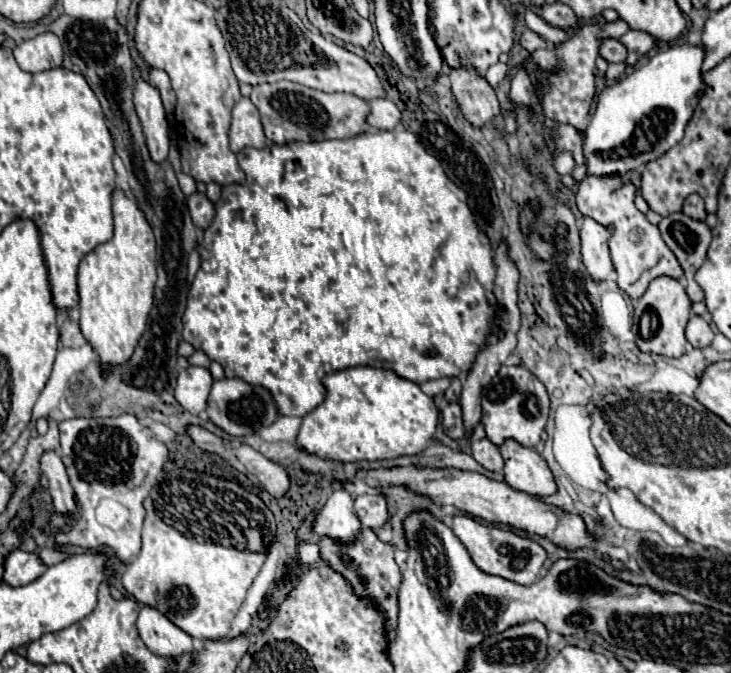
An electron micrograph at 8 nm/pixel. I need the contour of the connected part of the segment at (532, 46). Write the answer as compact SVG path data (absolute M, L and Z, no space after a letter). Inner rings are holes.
M524 30L524 32L522 32L520 44L522 44L526 50L530 50L530 52L540 50L540 48L546 48L546 42L544 42L536 32L532 32L532 30Z

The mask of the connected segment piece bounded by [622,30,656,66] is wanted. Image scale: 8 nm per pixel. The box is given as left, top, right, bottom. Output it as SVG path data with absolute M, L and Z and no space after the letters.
M628 30L622 38L626 38L626 48L628 48L628 60L626 62L628 66L634 66L656 42L650 34L636 30Z

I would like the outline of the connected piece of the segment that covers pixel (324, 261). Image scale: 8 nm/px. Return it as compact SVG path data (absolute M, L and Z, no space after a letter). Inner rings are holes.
M376 130L376 132L362 132L358 136L352 138L344 138L344 140L322 140L322 142L288 142L288 144L272 144L266 148L242 148L238 152L238 162L240 168L246 172L246 182L244 184L228 184L222 188L222 196L216 202L216 216L210 222L210 226L204 230L204 238L198 244L198 252L202 258L200 270L192 282L190 288L190 296L186 300L186 310L182 314L182 336L188 344L194 346L194 350L202 350L210 360L218 362L224 368L226 378L242 378L244 382L252 384L252 386L262 386L266 388L278 408L280 416L306 416L312 408L316 408L316 404L320 404L322 400L322 376L336 372L336 370L344 370L344 368L352 368L352 366L374 366L374 368L384 368L384 370L392 370L396 376L406 378L410 382L422 384L428 380L438 380L444 376L458 376L460 370L468 370L472 366L472 360L476 358L478 350L484 346L484 340L490 332L490 322L492 322L492 314L494 314L494 264L492 264L492 248L488 244L488 238L476 228L472 214L468 212L468 204L464 204L464 192L460 192L460 188L456 188L448 176L444 174L444 170L440 168L440 162L434 156L428 156L424 152L424 148L420 148L420 142L416 140L416 136L408 130Z

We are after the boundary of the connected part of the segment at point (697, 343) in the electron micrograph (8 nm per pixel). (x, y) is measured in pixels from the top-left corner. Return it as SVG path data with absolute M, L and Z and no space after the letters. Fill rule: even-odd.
M694 314L688 320L688 326L686 326L686 338L688 338L688 342L694 348L704 348L704 346L710 346L712 344L714 330L712 330L712 326L704 318L700 318L700 316Z

